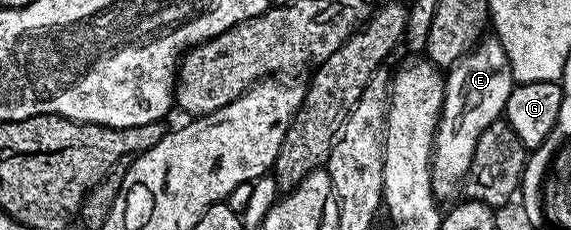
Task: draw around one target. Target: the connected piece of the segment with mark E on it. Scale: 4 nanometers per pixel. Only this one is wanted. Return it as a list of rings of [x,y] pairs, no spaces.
[[[493,32],[484,33],[483,37],[446,71],[443,84],[443,110],[439,113],[439,127],[435,129],[435,146],[431,149],[431,187],[436,199],[455,200],[460,197],[463,177],[467,174],[469,164],[473,160],[477,140],[481,140],[481,132],[485,132],[489,124],[500,121],[504,117],[509,92],[516,84],[511,76],[511,65],[505,56],[505,48]]]

